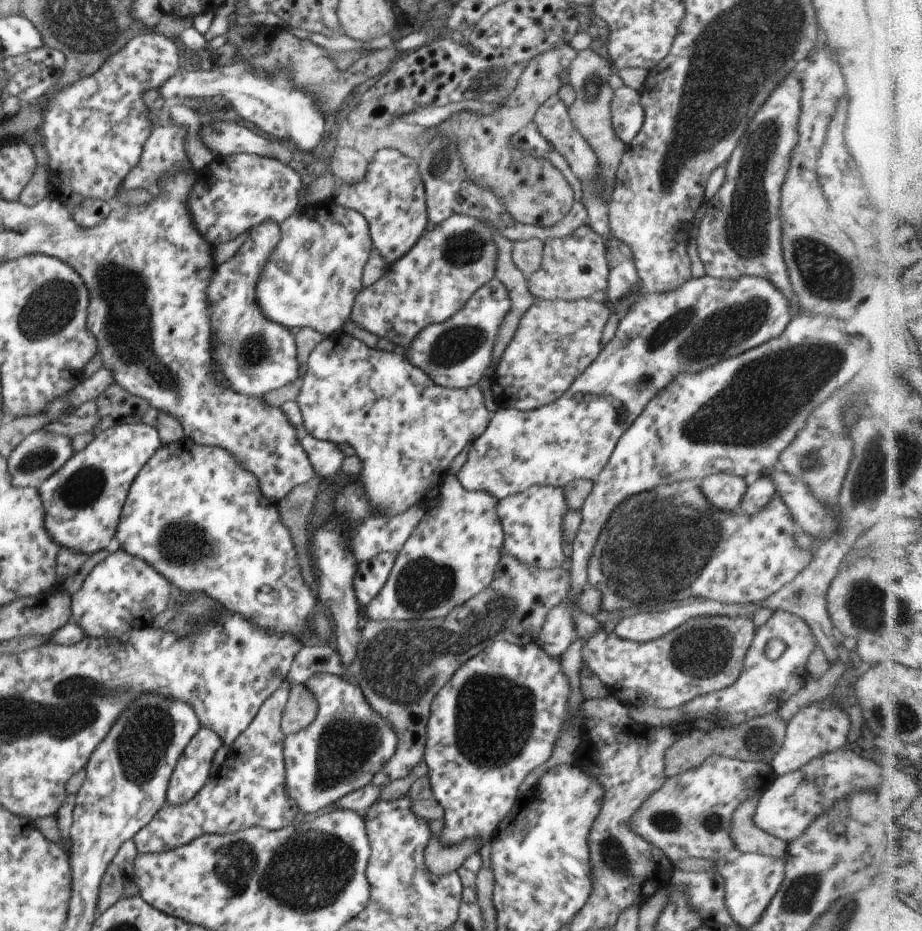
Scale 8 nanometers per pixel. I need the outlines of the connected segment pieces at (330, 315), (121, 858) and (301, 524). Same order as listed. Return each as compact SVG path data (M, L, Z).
M329 196L323 202L300 206L278 227L279 242L271 251L254 290L254 299L261 314L268 321L287 328L309 327L324 336L340 332L348 320L355 295L362 289L362 270L373 249L363 215L335 204Z
M131 839L122 842L107 864L102 874L96 900L96 908L103 912L121 898L124 886L134 873L134 858L137 856L135 845Z
M315 475L310 481L294 486L275 504L280 521L283 526L286 526L291 542L294 544L296 561L298 562L302 581L310 590L313 590L316 580L311 572L306 526L310 522L310 512L321 479L319 475Z

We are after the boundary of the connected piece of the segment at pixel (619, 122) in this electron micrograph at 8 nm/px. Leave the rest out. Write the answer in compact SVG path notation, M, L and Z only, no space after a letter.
M621 85L612 91L610 121L614 135L624 144L629 144L643 124L644 110L640 105L639 93Z

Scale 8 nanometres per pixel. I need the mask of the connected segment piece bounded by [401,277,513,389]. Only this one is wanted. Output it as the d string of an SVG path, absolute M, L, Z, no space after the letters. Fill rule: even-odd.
M495 277L480 286L463 306L446 321L433 323L421 329L401 354L420 368L436 385L450 389L464 389L477 385L490 365L491 348L495 334L505 314L509 312L509 296L505 286Z

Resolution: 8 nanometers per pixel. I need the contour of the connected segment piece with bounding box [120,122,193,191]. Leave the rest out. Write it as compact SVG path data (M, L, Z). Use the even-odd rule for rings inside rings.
M174 122L166 126L153 127L143 143L138 161L135 163L135 166L131 167L131 170L125 175L125 178L122 178L120 186L127 191L131 189L155 190L155 185L163 175L173 173L179 168L183 171L193 170L183 149L186 129L187 126Z

